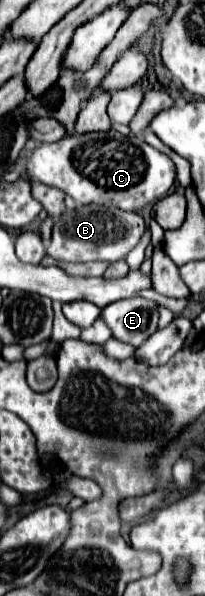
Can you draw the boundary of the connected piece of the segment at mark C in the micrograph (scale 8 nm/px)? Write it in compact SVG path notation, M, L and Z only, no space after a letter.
M115 129L105 131L105 133L71 135L71 137L63 137L57 143L45 143L31 153L31 157L27 161L27 173L45 185L63 189L67 195L71 195L81 205L89 205L89 203L115 205L123 211L137 211L137 213L143 207L165 197L169 193L171 185L175 183L175 163L167 155L153 149L143 139L137 139L133 135L129 139Z

